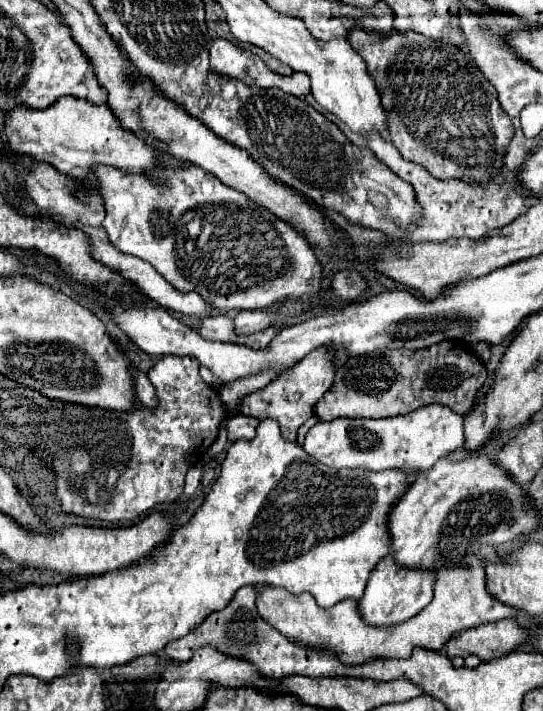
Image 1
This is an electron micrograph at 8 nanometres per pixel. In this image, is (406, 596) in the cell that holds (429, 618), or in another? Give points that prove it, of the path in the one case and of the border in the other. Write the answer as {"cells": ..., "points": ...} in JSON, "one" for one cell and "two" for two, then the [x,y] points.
{"cells":"two","points":[[405,622],[419,615],[420,611],[423,611],[424,607],[430,604],[434,596]]}

